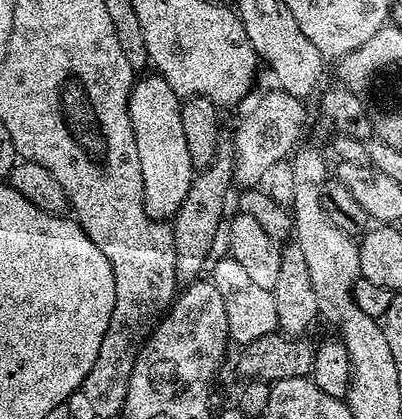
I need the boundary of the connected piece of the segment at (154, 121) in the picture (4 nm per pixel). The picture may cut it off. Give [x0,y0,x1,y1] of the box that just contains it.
[129,74,197,220]

